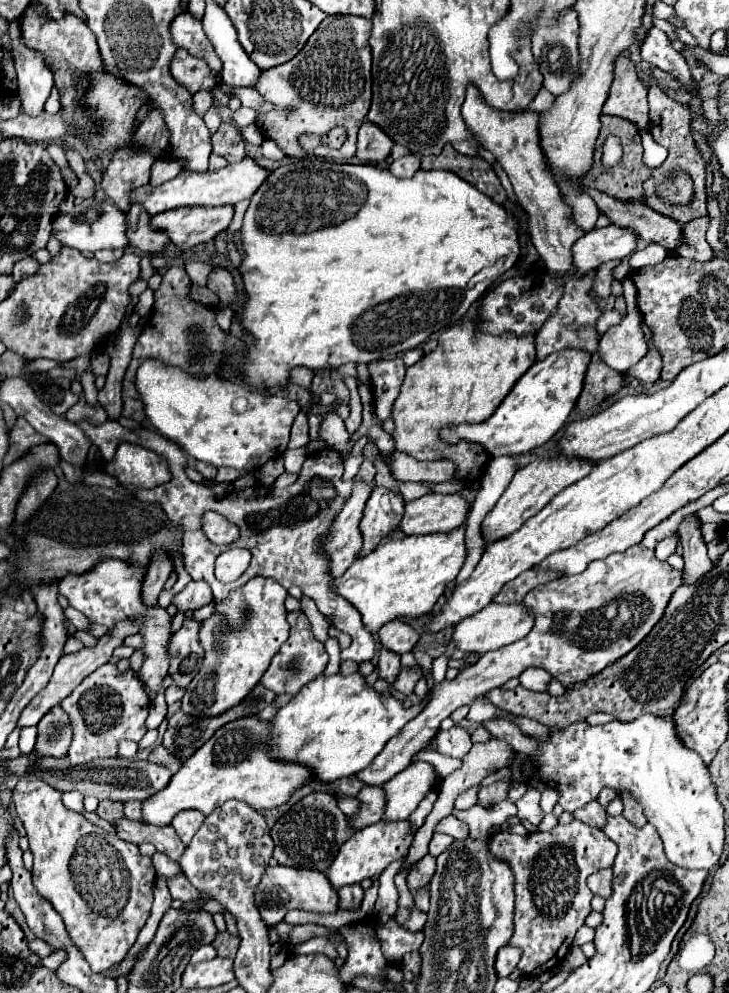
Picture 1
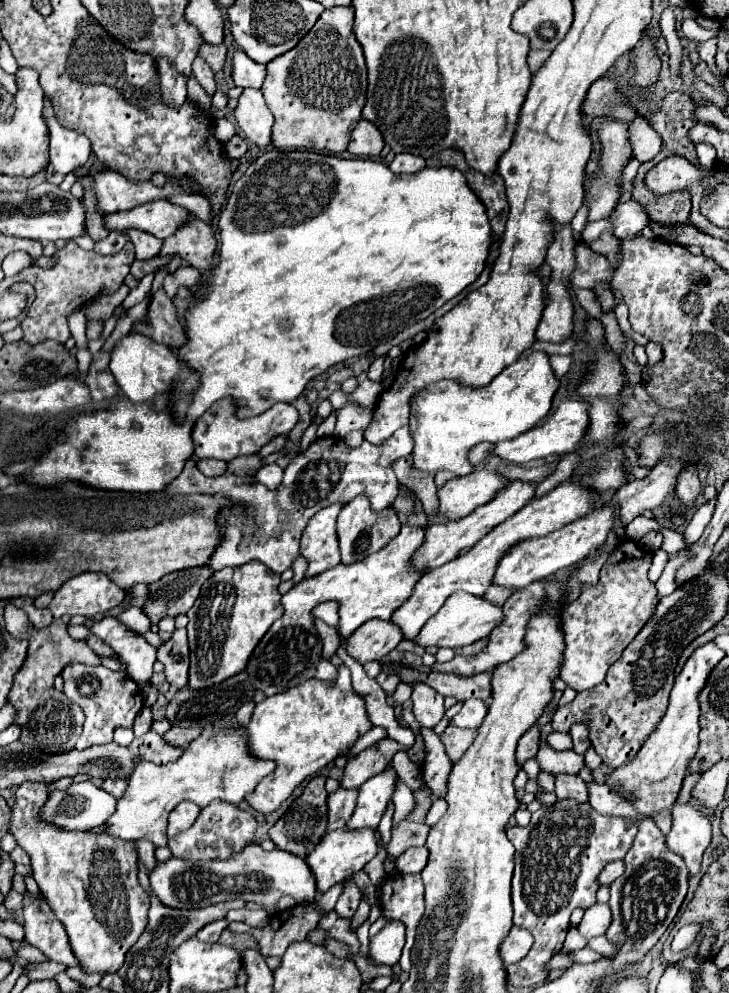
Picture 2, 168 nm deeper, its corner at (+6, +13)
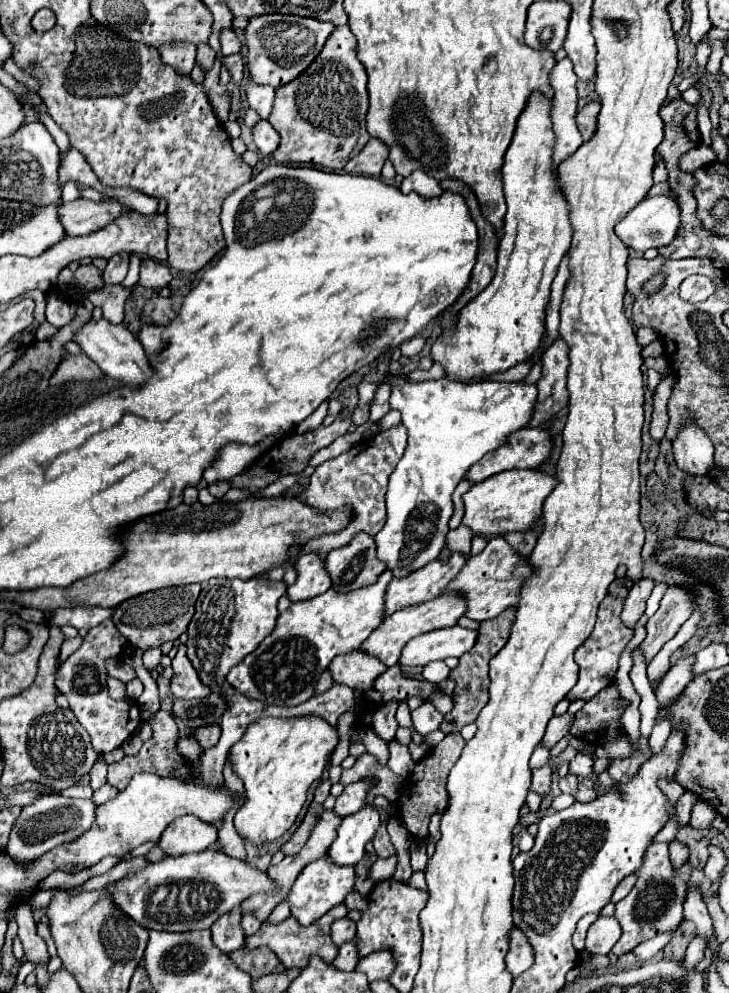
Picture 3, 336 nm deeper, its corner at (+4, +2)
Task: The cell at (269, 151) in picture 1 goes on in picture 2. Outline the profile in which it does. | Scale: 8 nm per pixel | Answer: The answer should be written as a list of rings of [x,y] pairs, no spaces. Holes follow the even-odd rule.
[[[246,88],[240,96],[238,108],[234,112],[236,124],[242,130],[242,134],[252,140],[256,146],[268,146],[272,136],[272,112],[268,110],[264,96],[260,90]]]

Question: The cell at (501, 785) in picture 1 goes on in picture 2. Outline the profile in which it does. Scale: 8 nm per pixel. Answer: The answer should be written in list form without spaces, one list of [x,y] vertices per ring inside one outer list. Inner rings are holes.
[[[532,726],[518,742],[518,750],[516,750],[518,764],[524,764],[528,758],[534,758],[538,748],[540,748],[540,726]]]

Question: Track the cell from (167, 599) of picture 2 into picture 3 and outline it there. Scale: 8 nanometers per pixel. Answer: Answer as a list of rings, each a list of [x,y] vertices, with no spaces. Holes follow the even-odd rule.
[[[200,585],[168,587],[160,591],[150,591],[132,599],[126,599],[116,607],[114,623],[120,633],[136,647],[146,651],[148,647],[160,647],[164,641],[176,641],[188,627],[194,615],[194,603],[200,595]]]

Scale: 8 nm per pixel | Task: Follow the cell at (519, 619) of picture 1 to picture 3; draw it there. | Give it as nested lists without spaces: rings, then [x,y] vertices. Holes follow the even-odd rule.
[[[460,625],[418,635],[410,639],[410,643],[404,647],[400,665],[424,667],[430,661],[438,661],[446,657],[462,657],[474,647],[476,639],[478,639],[478,631]]]

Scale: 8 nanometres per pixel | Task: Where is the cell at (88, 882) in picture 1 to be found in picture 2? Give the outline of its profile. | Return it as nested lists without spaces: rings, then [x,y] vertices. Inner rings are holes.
[[[20,784],[14,794],[8,832],[28,852],[34,880],[62,922],[82,970],[86,974],[118,972],[126,952],[142,936],[150,908],[150,898],[136,878],[134,842],[116,840],[104,832],[64,832],[52,824],[42,824],[38,810],[44,798],[48,798],[48,784]]]

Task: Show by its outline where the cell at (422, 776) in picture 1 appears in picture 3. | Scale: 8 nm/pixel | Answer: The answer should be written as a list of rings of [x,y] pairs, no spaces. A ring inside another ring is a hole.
[[[366,805],[356,815],[342,819],[338,827],[338,837],[330,845],[328,855],[338,865],[354,865],[366,855],[366,843],[374,839],[380,827],[380,813],[376,807]]]

